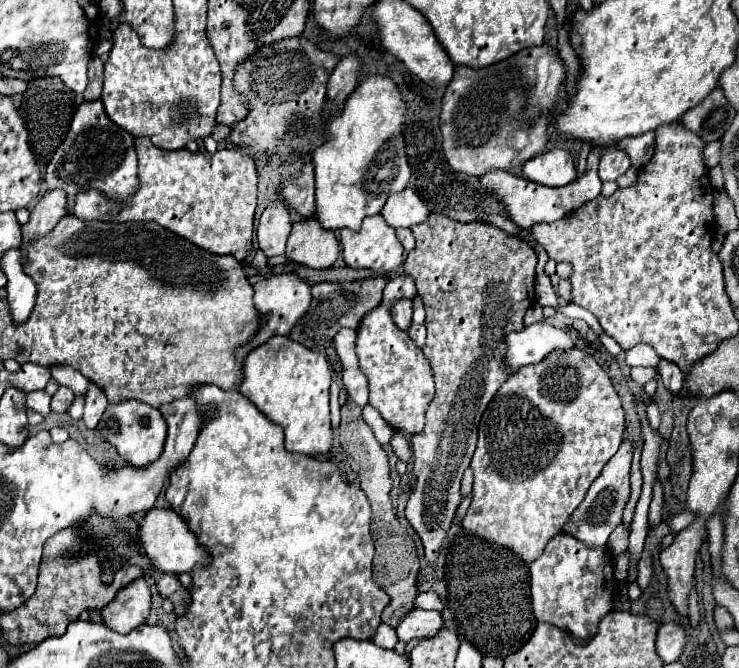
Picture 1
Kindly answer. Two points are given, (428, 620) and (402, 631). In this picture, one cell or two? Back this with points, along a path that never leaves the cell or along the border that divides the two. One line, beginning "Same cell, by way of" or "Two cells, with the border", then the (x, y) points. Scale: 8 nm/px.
Same cell, by way of (414, 623)

